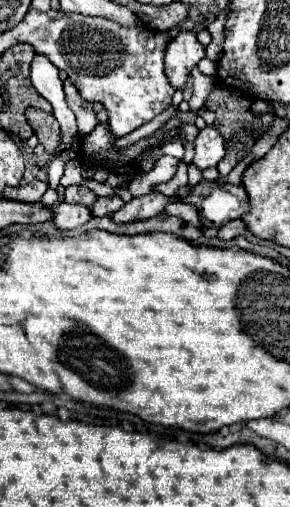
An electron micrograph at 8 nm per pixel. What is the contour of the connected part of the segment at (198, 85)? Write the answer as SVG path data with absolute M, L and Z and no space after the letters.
M194 68L192 72L190 72L190 76L192 76L192 98L190 98L190 110L198 110L198 108L202 108L204 106L204 102L206 102L206 98L208 98L208 94L212 92L212 88L214 88L214 80L210 78L210 76L204 76L198 68Z

